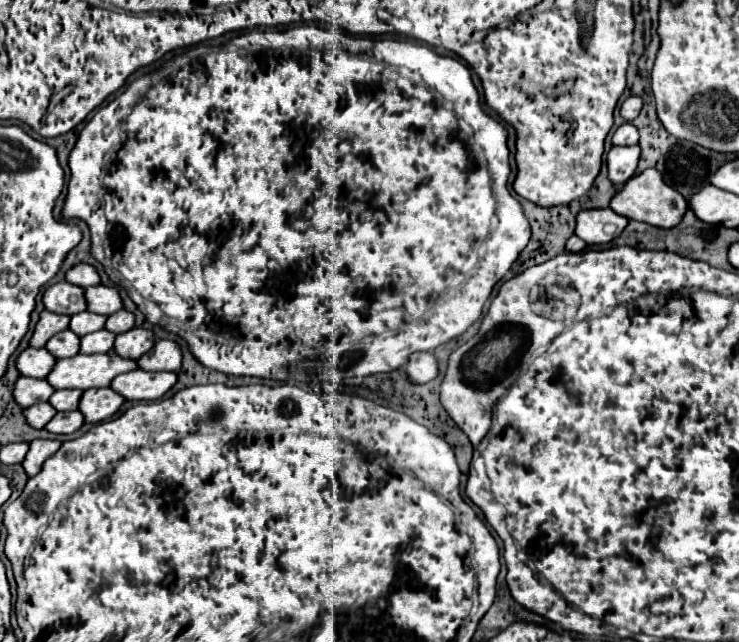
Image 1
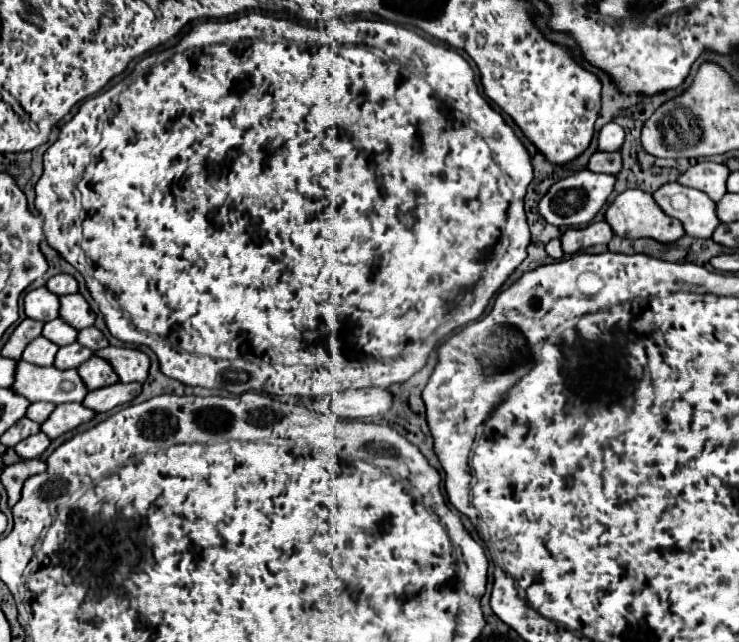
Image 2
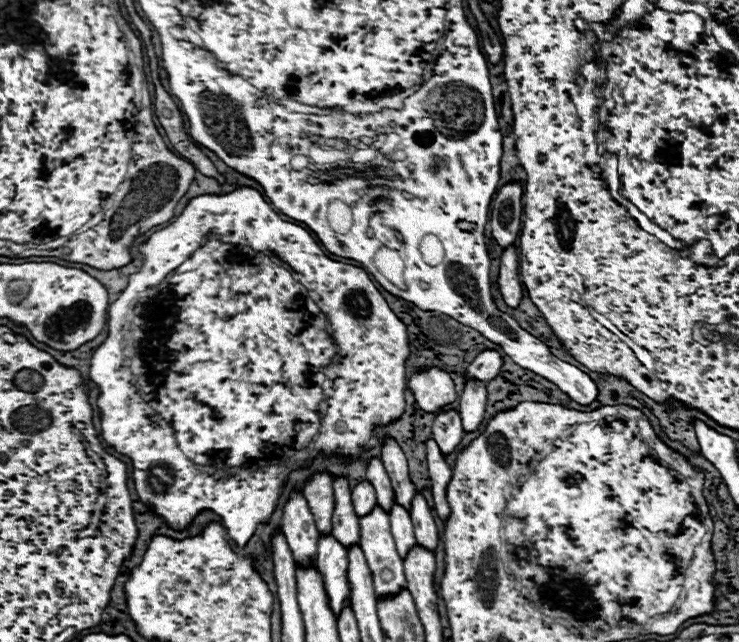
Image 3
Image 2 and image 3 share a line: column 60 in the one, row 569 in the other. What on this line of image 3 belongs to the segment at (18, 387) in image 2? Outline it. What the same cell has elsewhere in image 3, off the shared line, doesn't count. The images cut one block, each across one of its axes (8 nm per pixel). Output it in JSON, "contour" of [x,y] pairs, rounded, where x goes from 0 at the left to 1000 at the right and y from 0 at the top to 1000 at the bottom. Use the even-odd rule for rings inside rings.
{"contour":[[[512,785],[503,791],[501,801],[487,807],[487,854],[495,866],[501,891],[506,897],[506,919],[512,928],[536,925],[536,922],[541,922],[541,916],[549,916],[547,882],[544,882],[544,869],[533,850],[533,838],[528,829],[528,810],[525,810],[525,801]]]}

